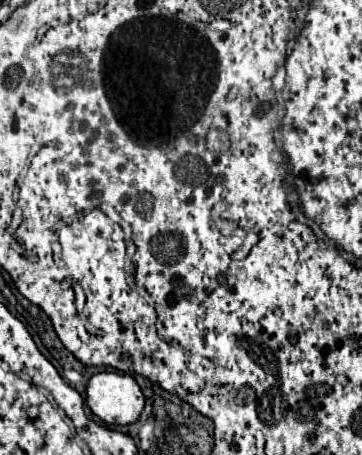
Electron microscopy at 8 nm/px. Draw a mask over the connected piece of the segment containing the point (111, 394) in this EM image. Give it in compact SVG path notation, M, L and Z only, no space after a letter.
M96 373L88 381L86 403L108 425L130 425L140 419L144 395L132 375Z

